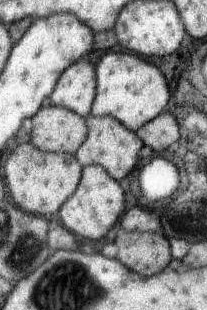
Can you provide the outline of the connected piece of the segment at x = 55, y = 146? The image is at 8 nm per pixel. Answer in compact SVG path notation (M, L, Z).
M44 104L31 117L30 143L41 152L74 155L87 138L85 118L65 107Z

